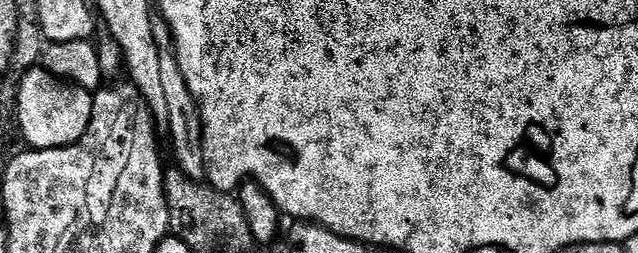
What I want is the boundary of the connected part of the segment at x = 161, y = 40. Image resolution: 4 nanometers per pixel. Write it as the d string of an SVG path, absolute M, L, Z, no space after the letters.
M155 19L153 39L157 39L157 47L161 51L161 80L163 80L165 100L169 106L169 123L166 128L168 132L171 132L171 149L175 152L174 164L189 179L202 183L206 182L207 172L205 171L201 111L197 107L197 99L193 99L193 91L189 91L189 83L185 83L185 75L181 75L179 55L175 52L175 40L166 21Z

